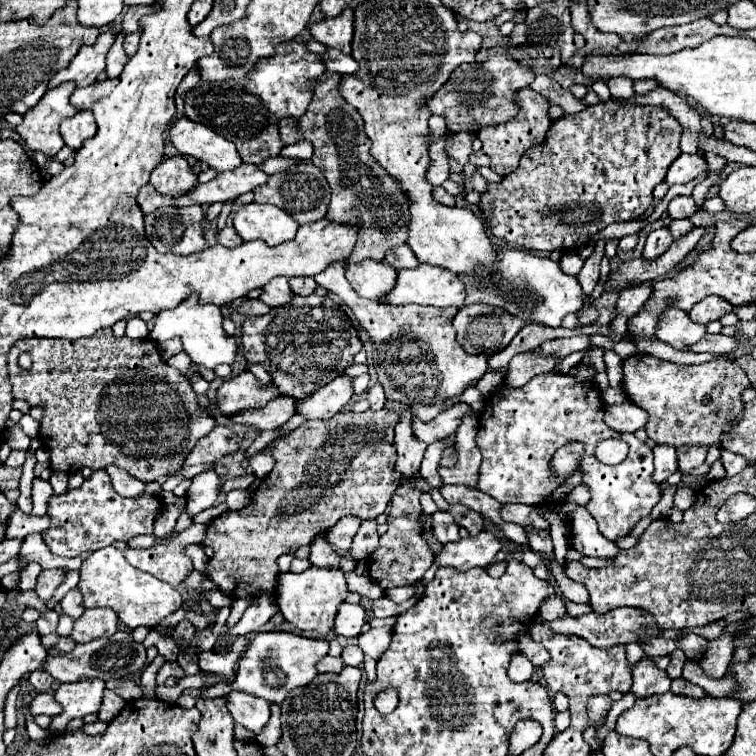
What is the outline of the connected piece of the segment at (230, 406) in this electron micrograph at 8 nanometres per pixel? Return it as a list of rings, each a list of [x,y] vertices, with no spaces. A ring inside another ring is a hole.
[[[241,372],[239,376],[233,376],[219,386],[217,410],[225,416],[231,416],[239,410],[263,408],[269,400],[273,400],[277,396],[279,396],[279,392],[275,388],[275,384],[261,388],[257,378],[251,372]]]

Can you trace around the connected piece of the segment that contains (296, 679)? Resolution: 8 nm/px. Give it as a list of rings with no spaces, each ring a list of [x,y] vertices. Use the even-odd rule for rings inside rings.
[[[259,632],[253,640],[249,640],[249,646],[239,660],[235,684],[217,684],[203,688],[201,696],[217,698],[231,690],[245,690],[247,694],[255,694],[259,698],[265,698],[267,702],[281,704],[293,688],[305,686],[317,676],[315,664],[323,656],[327,656],[327,650],[329,650],[329,642],[325,640],[313,640],[289,632]]]

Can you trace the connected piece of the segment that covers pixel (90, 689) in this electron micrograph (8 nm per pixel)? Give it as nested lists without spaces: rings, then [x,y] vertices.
[[[81,678],[79,682],[61,684],[53,696],[65,708],[65,712],[61,716],[53,716],[49,732],[57,734],[59,730],[65,730],[71,718],[83,718],[87,714],[97,712],[101,706],[103,690],[105,690],[105,682],[99,678],[97,680]]]

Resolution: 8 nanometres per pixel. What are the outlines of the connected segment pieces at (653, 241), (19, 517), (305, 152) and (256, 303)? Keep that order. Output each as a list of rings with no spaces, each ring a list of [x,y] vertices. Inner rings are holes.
[[[657,228],[647,236],[645,242],[645,250],[643,250],[643,258],[659,258],[659,254],[663,254],[667,250],[667,246],[671,246],[675,238],[671,236],[669,228]]]
[[[15,510],[11,522],[7,522],[7,538],[25,538],[31,532],[43,532],[49,526],[49,516],[33,516]]]
[[[299,142],[299,144],[293,146],[293,150],[291,148],[283,148],[283,152],[281,152],[281,156],[289,156],[289,158],[295,158],[295,156],[309,158],[311,154],[313,154],[313,146],[309,146],[309,142]]]
[[[245,300],[239,308],[241,314],[247,314],[247,316],[263,316],[263,314],[269,314],[269,306],[263,304],[261,300]]]

